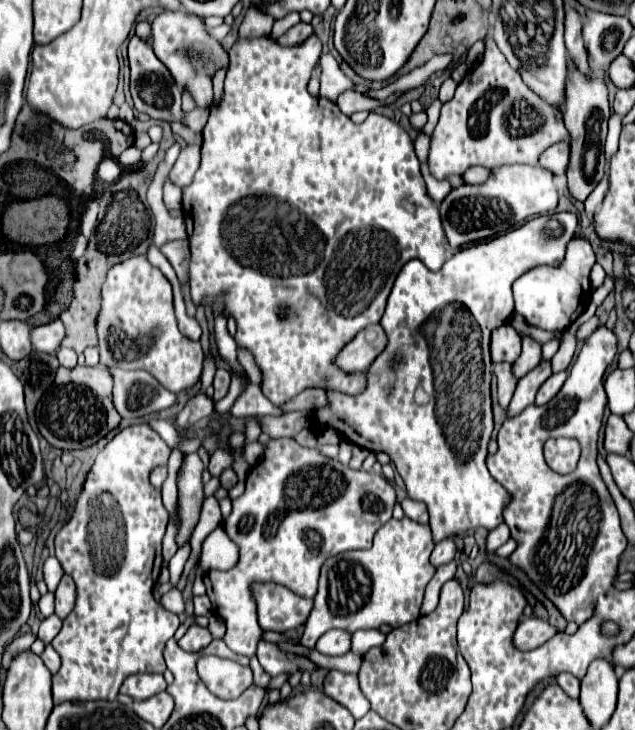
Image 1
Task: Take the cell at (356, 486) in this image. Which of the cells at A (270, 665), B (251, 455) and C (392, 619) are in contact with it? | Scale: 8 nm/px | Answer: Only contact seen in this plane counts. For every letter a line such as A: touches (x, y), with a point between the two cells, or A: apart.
A: touches (256, 646)
B: touches (260, 455)
C: touches (347, 551)

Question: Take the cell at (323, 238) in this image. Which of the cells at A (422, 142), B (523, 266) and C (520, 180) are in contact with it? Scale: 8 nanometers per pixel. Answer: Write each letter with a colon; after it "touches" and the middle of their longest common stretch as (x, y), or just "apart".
A: touches (414, 151)
B: touches (399, 272)
C: touches (441, 225)

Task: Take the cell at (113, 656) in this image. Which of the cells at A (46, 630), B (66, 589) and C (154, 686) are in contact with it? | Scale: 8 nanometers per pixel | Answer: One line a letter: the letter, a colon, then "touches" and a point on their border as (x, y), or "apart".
A: touches (58, 633)
B: touches (75, 593)
C: touches (136, 675)

